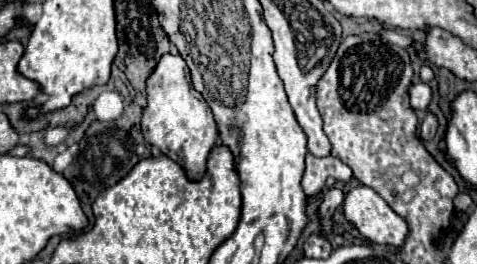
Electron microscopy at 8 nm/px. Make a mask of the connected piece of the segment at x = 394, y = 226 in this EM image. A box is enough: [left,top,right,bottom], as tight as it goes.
[345,186,409,248]

